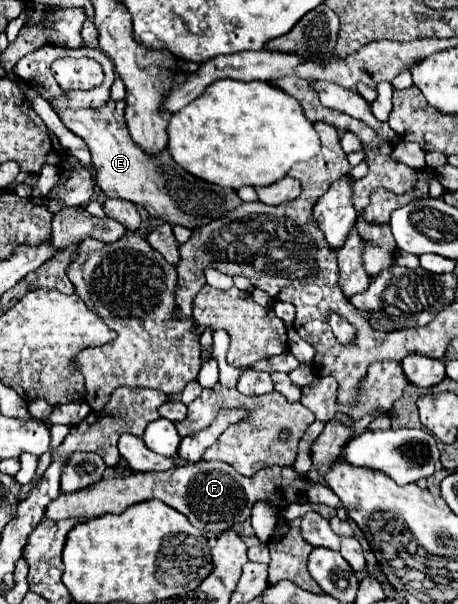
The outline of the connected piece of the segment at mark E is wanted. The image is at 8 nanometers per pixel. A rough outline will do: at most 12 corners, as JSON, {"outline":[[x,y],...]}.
{"outline":[[125,99],[61,109],[107,197],[197,229],[241,205],[129,139]]}

